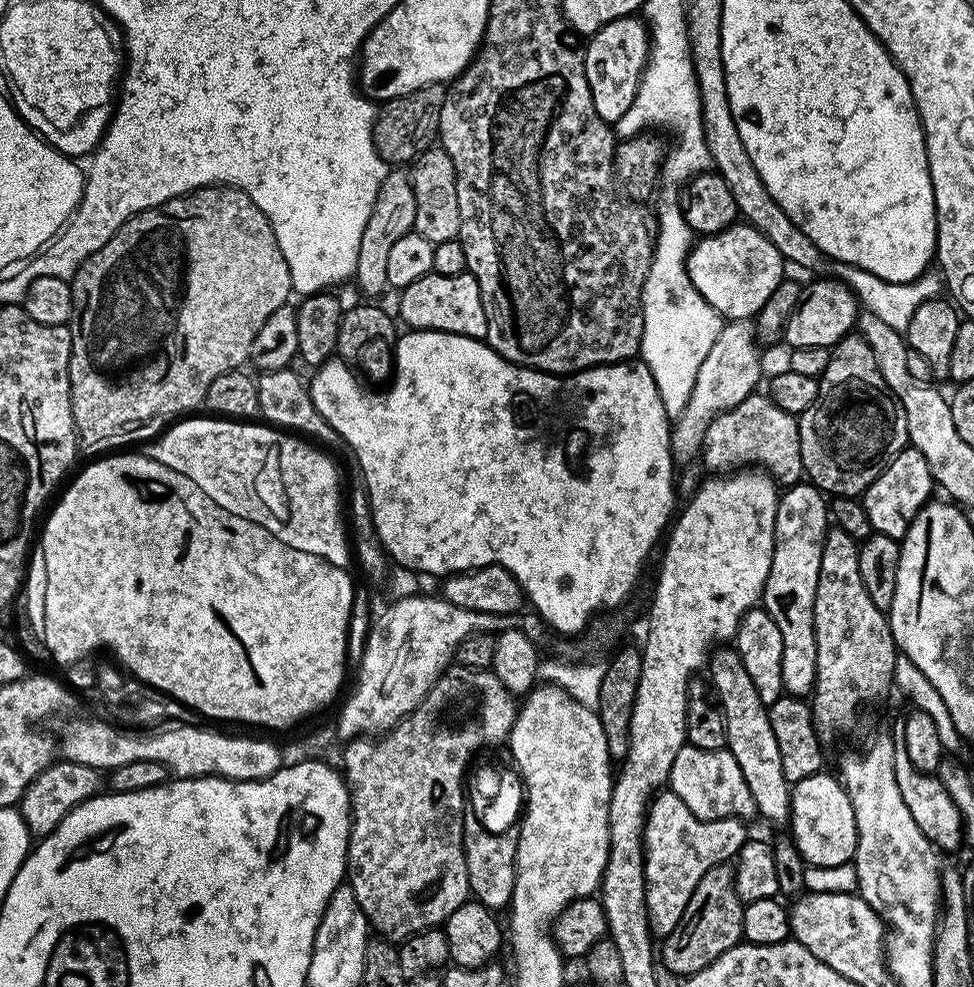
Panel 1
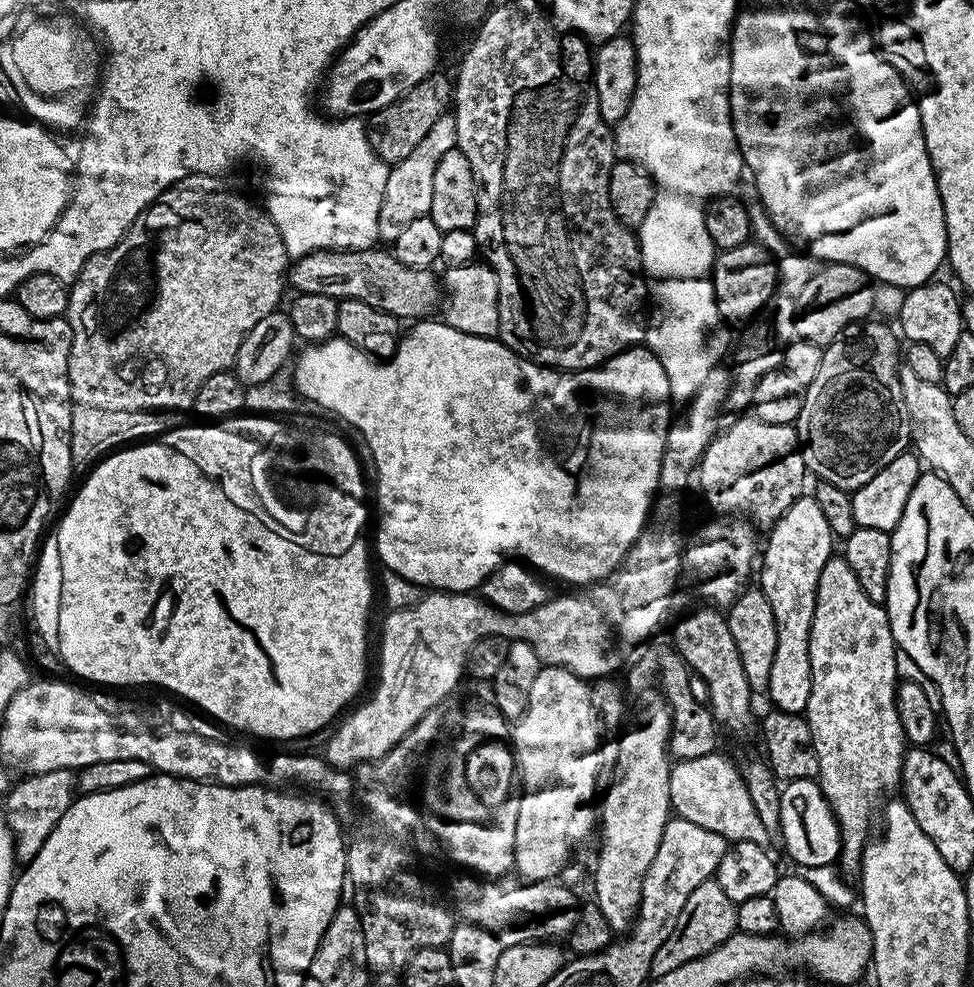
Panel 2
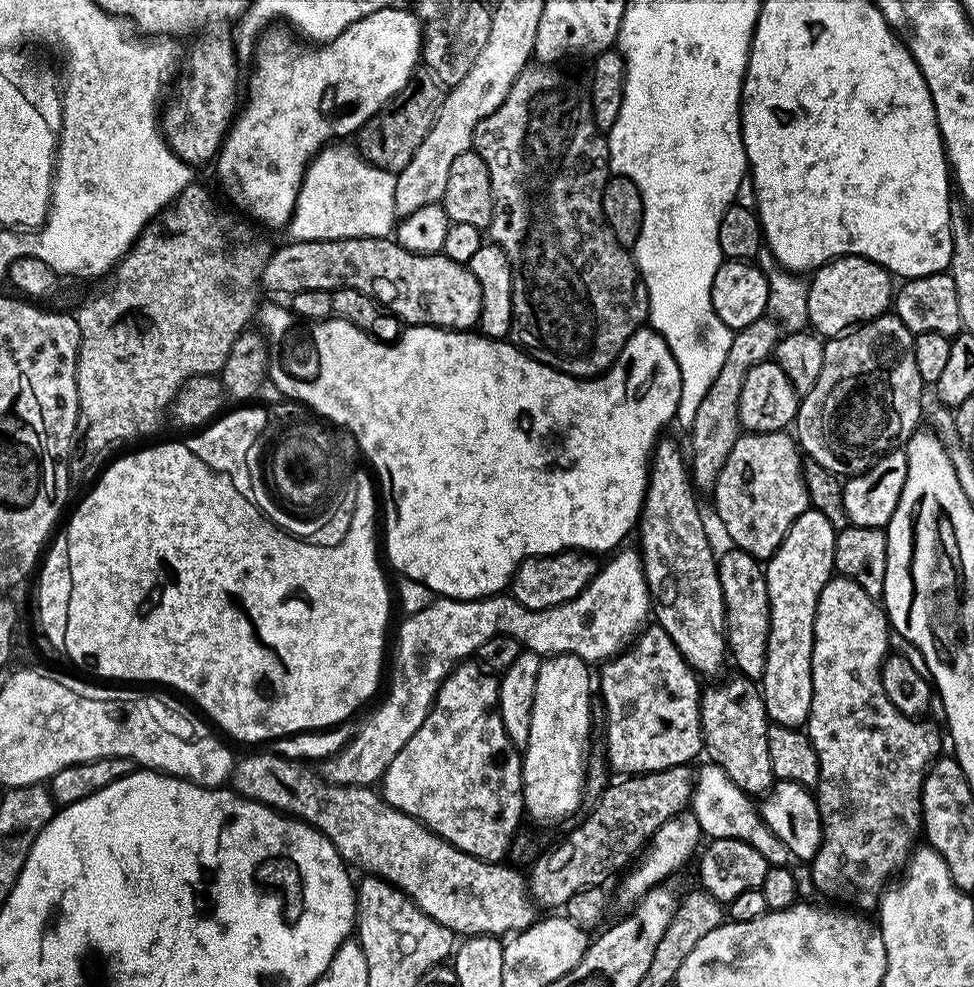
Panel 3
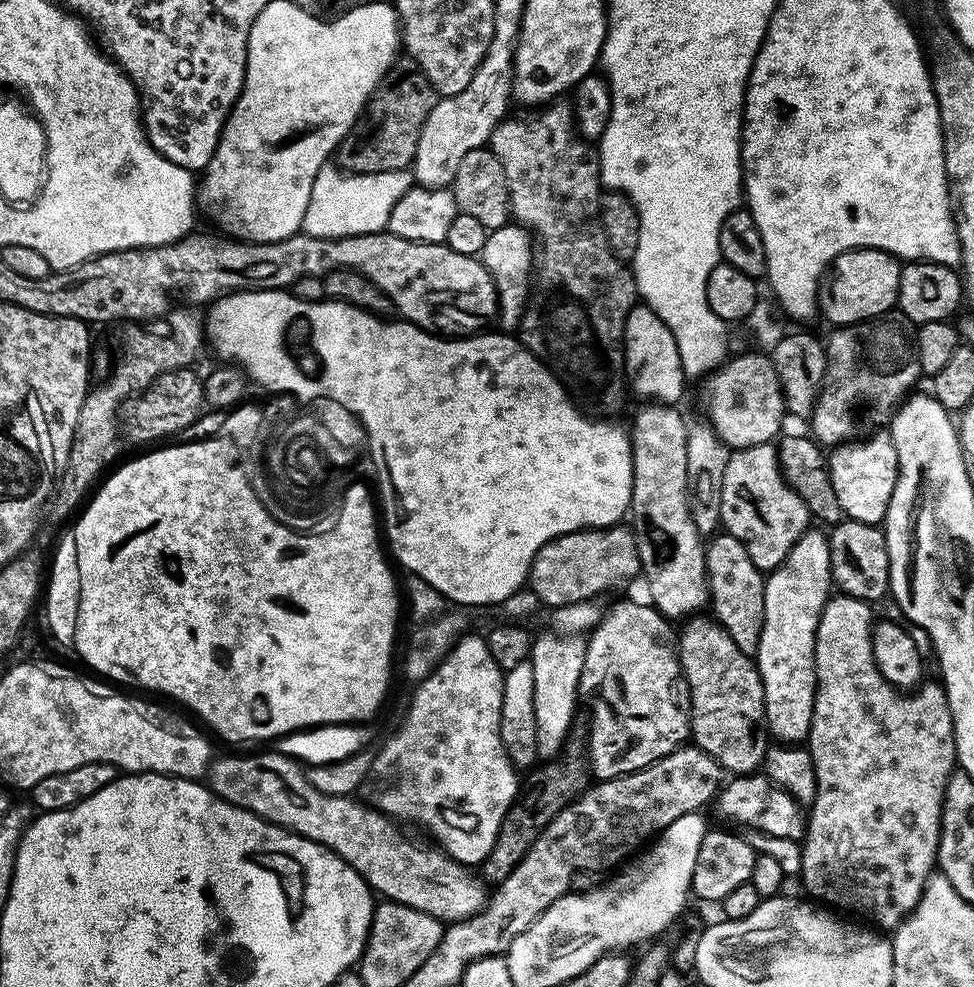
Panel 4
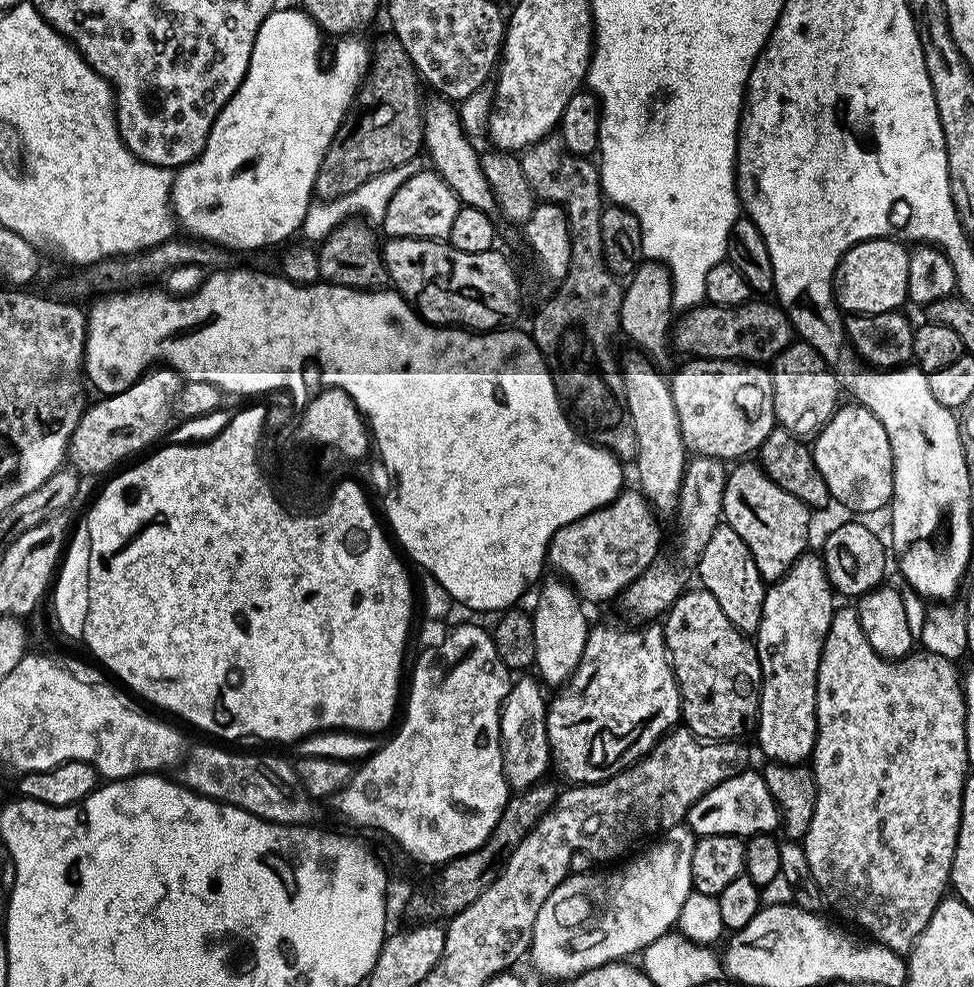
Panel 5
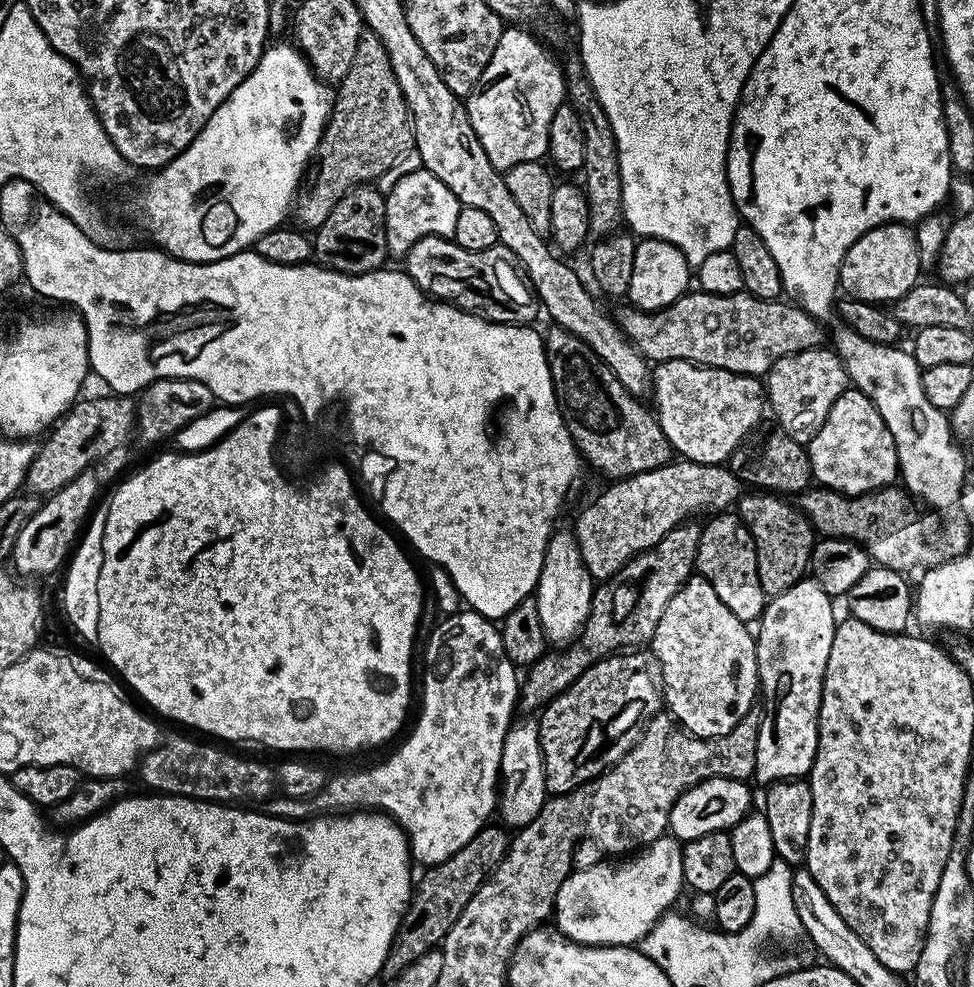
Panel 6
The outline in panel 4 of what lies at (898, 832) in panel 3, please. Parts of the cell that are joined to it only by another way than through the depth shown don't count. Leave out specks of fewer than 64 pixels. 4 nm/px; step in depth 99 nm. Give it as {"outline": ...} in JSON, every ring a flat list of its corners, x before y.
{"outline":[[836,594,826,602,818,622,818,630,816,631,816,697,812,711,812,725,806,741,806,747,814,758,814,770,818,778,818,794,810,805,810,815,806,820,806,831,802,847,799,849,798,876,804,879,804,884,808,887,809,894,807,893,807,895,809,897,820,902,827,902,829,905,840,903,844,908,853,908,856,912,865,912,873,920,873,922,871,921,873,925,881,924,881,926,876,926,881,929,888,928,884,930,894,930,907,916,912,915,912,911,916,909,922,898,924,888,928,885,929,876,933,875,934,869,937,867,936,851,940,845,940,815,944,813,944,791,958,761,956,759,956,735,954,734,952,711,944,693,943,683,928,684,929,682,924,682,915,690,907,692,895,688,890,682,886,682,886,678,882,678,882,674,876,668,872,653,872,629,874,627,872,608,873,605,867,600]]}

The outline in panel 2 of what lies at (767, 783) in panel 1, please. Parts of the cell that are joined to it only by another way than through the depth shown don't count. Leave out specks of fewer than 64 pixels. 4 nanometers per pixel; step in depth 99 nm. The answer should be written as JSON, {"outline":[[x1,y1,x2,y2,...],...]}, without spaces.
{"outline":[[708,607,712,608,696,608,677,622,674,648,689,669,704,679,717,725,725,724,732,732,744,732,752,724,754,693,750,682,746,682,746,670,742,670,742,658,738,658,738,646,734,646,727,615,719,607]]}

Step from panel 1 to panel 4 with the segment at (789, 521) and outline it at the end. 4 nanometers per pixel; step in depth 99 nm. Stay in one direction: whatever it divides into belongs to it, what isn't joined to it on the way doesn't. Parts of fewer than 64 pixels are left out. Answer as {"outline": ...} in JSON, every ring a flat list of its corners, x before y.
{"outline":[[815,530,804,532,790,550,790,554,786,554,783,562,767,573,764,581,764,625,754,659,764,687,764,723,769,733,775,739,776,736,780,739,777,741,788,746,807,741,812,725,816,697,816,631,820,615,833,588,828,536]]}

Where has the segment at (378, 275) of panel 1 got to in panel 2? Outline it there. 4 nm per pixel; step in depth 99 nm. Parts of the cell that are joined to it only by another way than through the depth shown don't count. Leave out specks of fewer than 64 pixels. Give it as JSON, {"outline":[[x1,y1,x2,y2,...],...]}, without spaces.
{"outline":[[445,114,430,126,430,134,414,146,414,151,402,162,391,165,386,178,386,194,382,194,382,208,378,210,378,236,381,241,395,242,398,234,418,218,428,215,430,198,434,198,434,170,451,148,456,147,455,115]]}

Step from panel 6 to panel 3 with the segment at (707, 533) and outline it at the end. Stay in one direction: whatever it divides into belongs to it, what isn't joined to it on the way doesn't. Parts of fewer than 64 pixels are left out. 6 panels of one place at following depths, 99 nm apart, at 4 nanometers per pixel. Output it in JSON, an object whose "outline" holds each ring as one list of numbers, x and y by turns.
{"outline":[[735,546,729,552,718,556,718,574,724,595,724,622,728,637,731,663,736,663,735,671,753,682,764,679,766,670,766,650,770,634,770,602,768,587,761,561]]}

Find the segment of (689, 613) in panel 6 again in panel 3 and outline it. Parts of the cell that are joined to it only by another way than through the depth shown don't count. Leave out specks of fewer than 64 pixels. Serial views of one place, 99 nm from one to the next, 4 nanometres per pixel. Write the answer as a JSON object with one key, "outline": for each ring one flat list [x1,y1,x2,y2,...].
{"outline":[[739,674,725,684,705,687,700,697,700,725,704,735,704,752,713,764,722,766,726,774,743,792,753,798,763,797,776,783,770,766,768,730,770,721,764,705,764,693,753,681]]}

